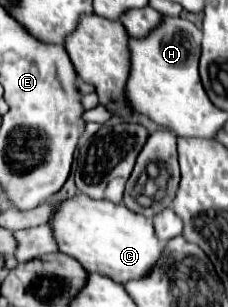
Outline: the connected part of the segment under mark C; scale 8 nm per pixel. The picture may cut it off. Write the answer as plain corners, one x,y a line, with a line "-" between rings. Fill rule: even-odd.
85,194
65,200
57,208
51,226
59,242
59,252
77,258
87,272
105,274
117,284
147,276
165,252
165,244
157,238
153,222
143,214
109,200
93,200

